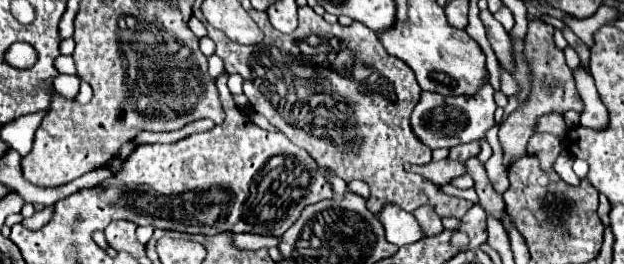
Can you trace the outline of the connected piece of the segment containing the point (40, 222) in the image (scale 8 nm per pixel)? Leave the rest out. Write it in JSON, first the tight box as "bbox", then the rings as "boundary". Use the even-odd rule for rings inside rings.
{"bbox":[21,206,52,230],"boundary":[[[52,206],[50,208],[44,208],[40,212],[34,212],[34,216],[23,219],[21,224],[27,229],[39,230],[50,220],[50,214],[52,214]]]}

